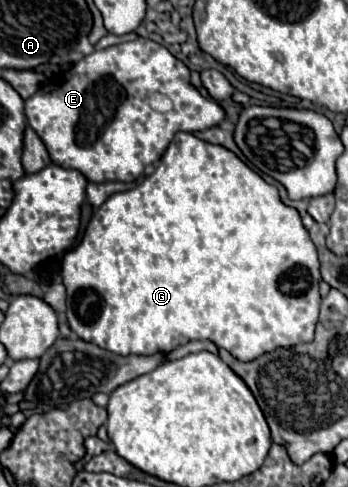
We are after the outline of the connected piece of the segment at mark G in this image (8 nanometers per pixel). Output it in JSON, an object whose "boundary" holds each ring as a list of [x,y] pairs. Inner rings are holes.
{"boundary":[[[180,132],[180,144],[172,142],[168,146],[154,174],[144,178],[144,182],[138,184],[136,188],[110,196],[110,200],[106,200],[106,204],[98,208],[98,212],[92,216],[84,232],[82,242],[64,254],[62,278],[68,292],[66,318],[68,318],[70,330],[78,334],[78,338],[98,344],[100,348],[106,348],[120,356],[128,356],[128,354],[152,356],[156,352],[158,354],[170,352],[176,346],[186,344],[190,340],[210,340],[216,346],[226,348],[234,358],[242,362],[250,362],[262,356],[264,352],[274,352],[276,348],[290,348],[302,342],[310,342],[314,338],[314,328],[318,322],[320,262],[318,262],[316,246],[310,240],[298,210],[282,204],[278,190],[268,182],[264,182],[256,172],[252,172],[236,154],[232,154],[224,146],[204,142],[188,132]]]}

